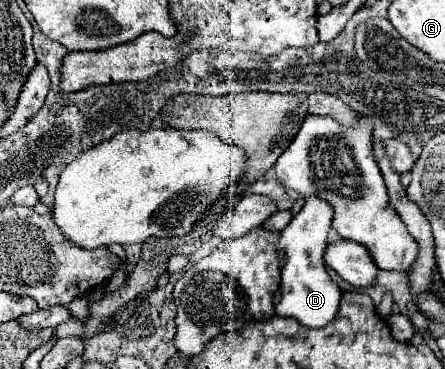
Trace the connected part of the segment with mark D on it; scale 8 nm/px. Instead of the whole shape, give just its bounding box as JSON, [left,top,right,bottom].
[276,196,342,328]

